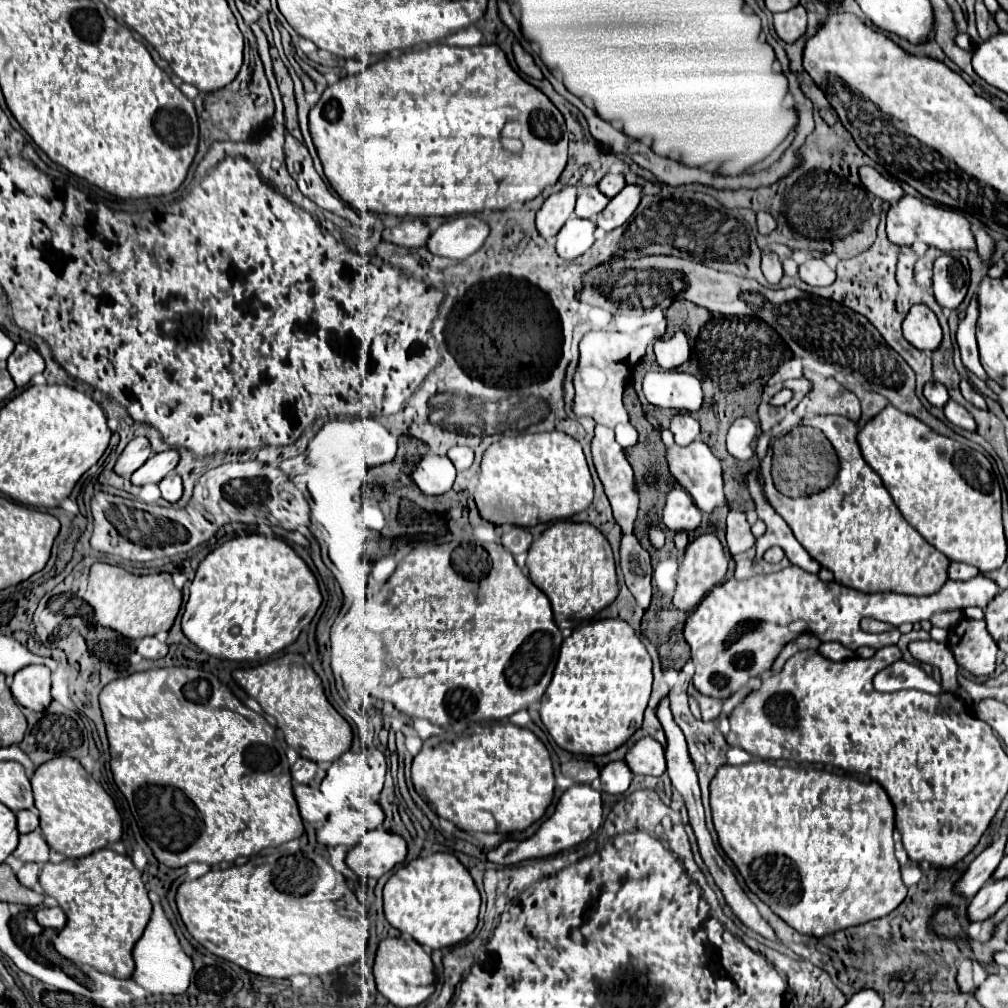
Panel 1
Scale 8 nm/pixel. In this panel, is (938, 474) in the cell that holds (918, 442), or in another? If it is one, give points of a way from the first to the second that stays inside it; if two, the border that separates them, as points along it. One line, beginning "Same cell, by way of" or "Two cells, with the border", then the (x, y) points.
Same cell, by way of (939, 473)

